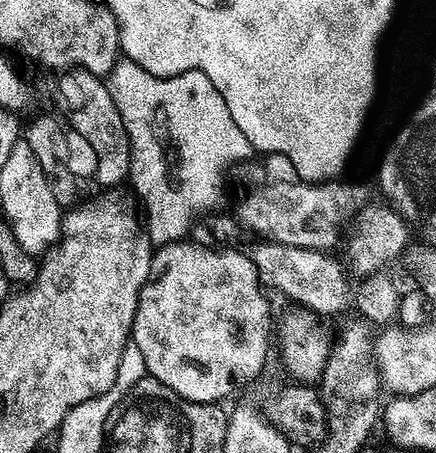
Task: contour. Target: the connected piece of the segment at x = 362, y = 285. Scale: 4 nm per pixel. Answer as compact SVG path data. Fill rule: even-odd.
M261 239L250 248L250 255L261 285L273 288L293 300L293 305L308 309L317 317L336 316L353 304L359 315L373 325L388 326L397 319L394 306L402 306L402 294L394 294L397 281L388 272L372 272L352 284L348 272L335 260L332 254L318 249L304 249L302 246L283 245L282 242Z

